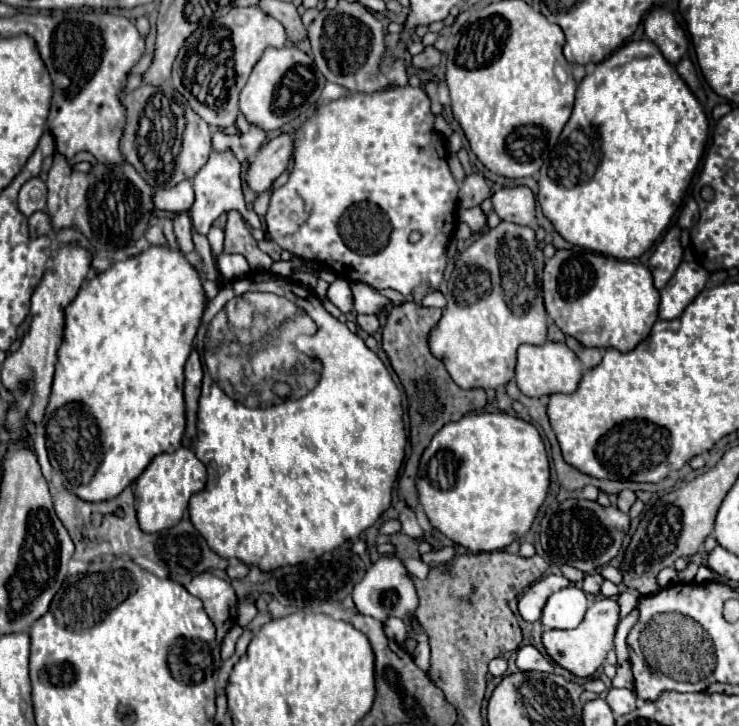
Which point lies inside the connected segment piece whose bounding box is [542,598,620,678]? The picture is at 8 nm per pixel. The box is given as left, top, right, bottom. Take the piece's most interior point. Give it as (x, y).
(581, 651)

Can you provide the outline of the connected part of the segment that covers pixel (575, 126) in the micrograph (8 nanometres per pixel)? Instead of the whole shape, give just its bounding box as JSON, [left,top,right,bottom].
[538,40,708,260]

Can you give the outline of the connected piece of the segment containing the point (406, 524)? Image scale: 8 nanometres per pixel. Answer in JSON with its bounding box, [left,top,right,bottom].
[399,506,424,538]

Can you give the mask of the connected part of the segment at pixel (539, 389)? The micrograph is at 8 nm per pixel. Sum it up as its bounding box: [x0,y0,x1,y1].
[516,342,582,398]

